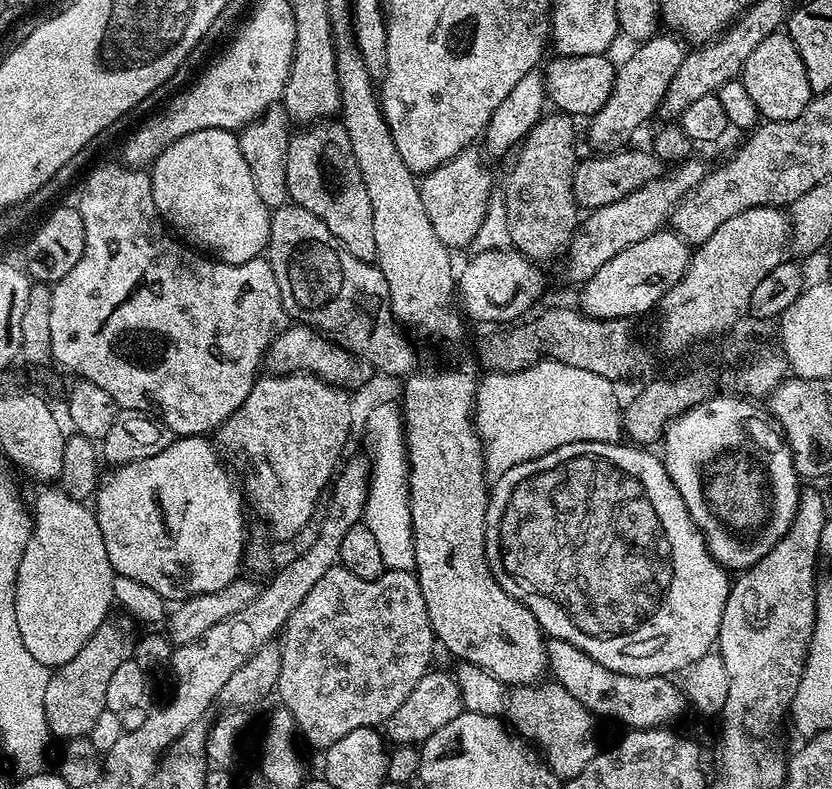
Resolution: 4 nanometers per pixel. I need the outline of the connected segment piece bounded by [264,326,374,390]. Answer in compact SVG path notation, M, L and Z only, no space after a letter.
M289 326L278 333L274 342L264 354L264 364L272 374L290 372L306 372L309 376L317 376L328 384L335 384L345 390L353 390L359 384L367 382L374 376L371 364L364 363L359 356L348 351L342 344L327 337L322 332L307 326Z

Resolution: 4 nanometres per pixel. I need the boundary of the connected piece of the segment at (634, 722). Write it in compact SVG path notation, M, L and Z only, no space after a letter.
M551 637L546 643L548 669L553 681L562 685L572 698L600 718L612 718L629 729L656 728L671 725L687 707L683 689L671 677L656 675L626 675L610 671L595 662L572 643Z

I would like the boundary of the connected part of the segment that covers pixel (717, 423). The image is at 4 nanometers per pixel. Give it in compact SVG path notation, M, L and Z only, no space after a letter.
M714 394L673 420L662 437L662 459L690 518L704 535L709 554L725 570L743 570L770 554L790 530L798 510L802 477L796 472L792 450L779 427L763 411L760 413L751 399L731 395Z

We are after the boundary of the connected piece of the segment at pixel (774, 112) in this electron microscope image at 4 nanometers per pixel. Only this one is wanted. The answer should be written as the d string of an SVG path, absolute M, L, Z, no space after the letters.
M784 30L770 34L758 42L756 49L750 53L750 58L746 58L742 79L746 94L750 94L750 99L765 121L798 118L798 114L806 110L814 95L806 78L806 66L794 42Z

